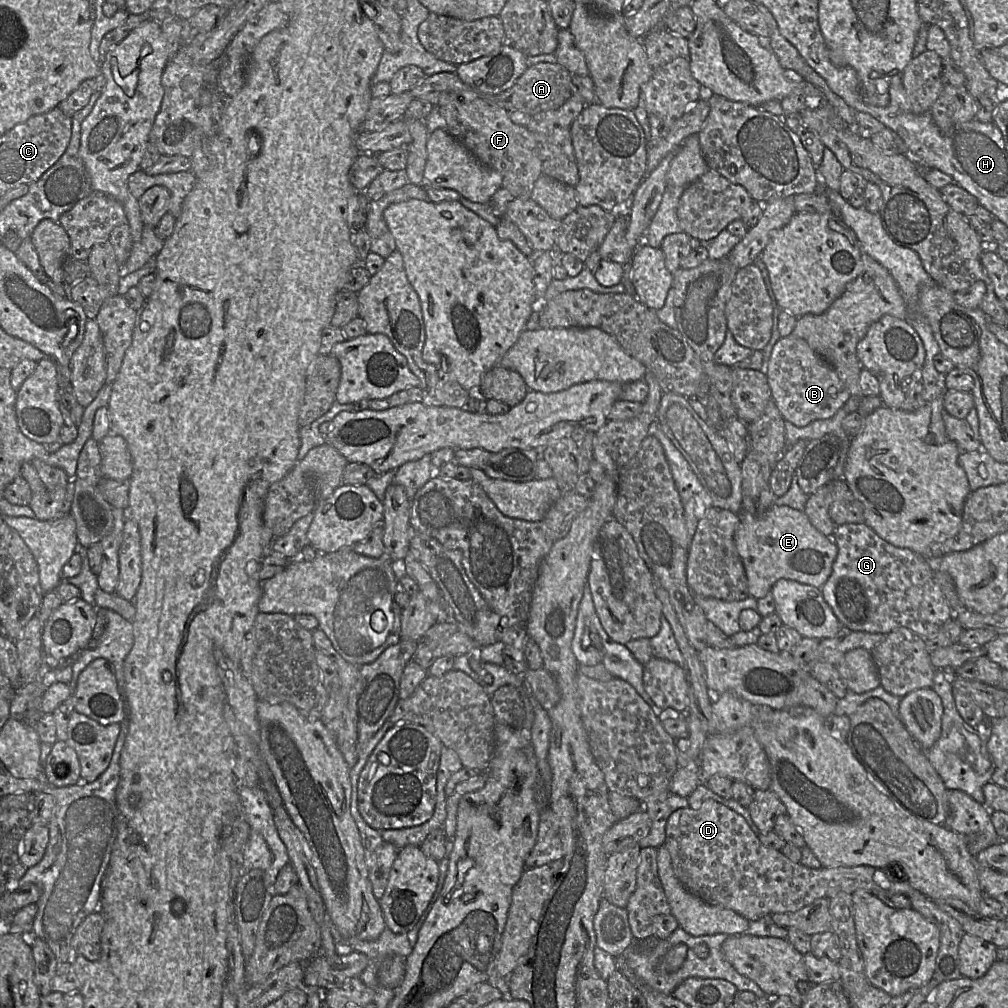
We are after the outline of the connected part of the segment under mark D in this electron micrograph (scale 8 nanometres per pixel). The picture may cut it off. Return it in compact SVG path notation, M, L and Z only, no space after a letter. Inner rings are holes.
M712 799L705 800L697 809L687 807L674 811L667 820L664 845L669 851L675 876L688 892L706 903L733 910L748 921L774 913L796 912L816 899L831 899L840 892L852 895L859 888L870 890L878 885L906 896L912 889L916 890L908 881L890 881L881 869L870 865L812 869L792 862L781 851L763 846L741 815Z

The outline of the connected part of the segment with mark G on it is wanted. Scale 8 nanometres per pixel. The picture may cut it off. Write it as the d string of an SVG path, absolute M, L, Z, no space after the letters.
M866 523L837 525L831 538L837 545L838 553L832 572L821 591L842 627L884 635L894 629L905 627L923 639L929 639L954 616L941 588L934 580L934 565L927 558L910 549L887 542Z

